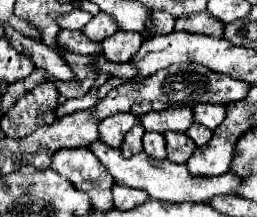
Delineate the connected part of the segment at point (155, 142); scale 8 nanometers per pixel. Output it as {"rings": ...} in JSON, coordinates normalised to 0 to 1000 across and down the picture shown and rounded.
{"rings":[[[564,608],[556,673],[564,673],[564,700],[580,719],[603,719],[603,728],[642,728],[650,719],[650,700],[642,700],[642,636],[619,608]]]}

